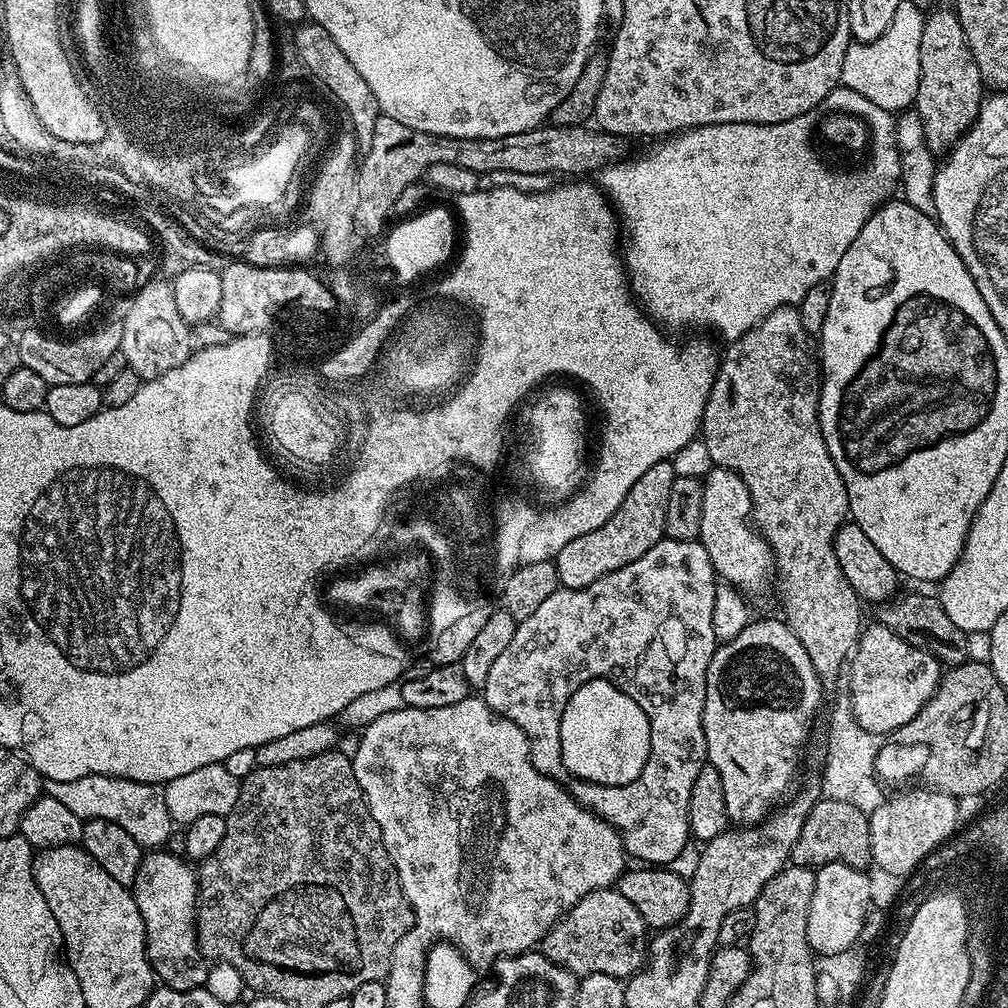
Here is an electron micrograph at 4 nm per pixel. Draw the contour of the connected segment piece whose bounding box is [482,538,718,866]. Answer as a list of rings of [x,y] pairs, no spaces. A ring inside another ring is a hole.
[[[659,540],[642,558],[630,562],[630,566],[622,566],[622,570],[614,570],[614,574],[606,574],[606,578],[598,578],[598,582],[590,582],[590,586],[585,588],[562,588],[556,589],[530,618],[519,621],[514,630],[514,639],[506,650],[502,650],[502,655],[494,662],[490,674],[486,678],[486,686],[482,689],[482,699],[492,712],[497,712],[502,718],[514,722],[526,734],[528,739],[528,749],[532,755],[532,761],[537,770],[544,776],[550,776],[553,780],[560,782],[565,779],[566,771],[562,760],[562,741],[561,727],[562,714],[570,702],[571,695],[574,694],[584,683],[594,679],[609,680],[622,691],[637,702],[638,706],[645,711],[646,718],[649,719],[650,726],[650,746],[649,760],[646,762],[645,769],[638,775],[636,781],[629,782],[625,785],[600,785],[592,781],[573,779],[570,784],[572,797],[580,803],[586,810],[590,810],[596,816],[601,816],[607,824],[611,824],[620,834],[624,842],[625,853],[632,856],[636,862],[643,862],[648,866],[668,866],[684,852],[684,847],[690,841],[688,831],[688,807],[690,806],[690,790],[694,790],[694,778],[698,778],[698,770],[708,759],[706,750],[706,738],[704,737],[704,703],[706,702],[706,674],[710,666],[710,658],[718,647],[718,641],[714,634],[714,623],[711,622],[714,611],[714,596],[718,585],[718,577],[714,566],[710,562],[710,554],[701,546],[699,540]]]

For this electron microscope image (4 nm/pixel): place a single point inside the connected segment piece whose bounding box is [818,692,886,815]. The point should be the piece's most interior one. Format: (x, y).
(848, 775)

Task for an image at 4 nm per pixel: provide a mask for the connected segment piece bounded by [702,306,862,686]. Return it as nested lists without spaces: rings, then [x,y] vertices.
[[[791,306],[774,309],[772,313],[766,314],[752,329],[746,330],[737,340],[731,341],[727,345],[728,349],[722,352],[719,357],[716,381],[710,390],[708,401],[704,407],[702,443],[706,446],[706,450],[710,450],[710,458],[715,467],[730,470],[734,474],[738,474],[738,478],[742,478],[742,482],[746,482],[746,490],[750,494],[750,502],[752,503],[751,519],[754,521],[756,531],[764,537],[764,541],[768,543],[768,549],[773,554],[774,572],[778,580],[780,576],[780,596],[784,599],[785,614],[783,613],[783,615],[786,617],[786,623],[798,638],[798,642],[802,642],[806,654],[810,654],[810,662],[818,674],[821,685],[829,686],[828,684],[834,683],[839,678],[840,667],[843,664],[845,667],[846,661],[853,653],[862,634],[862,623],[860,624],[862,601],[860,595],[854,590],[854,586],[850,586],[850,582],[846,582],[846,578],[842,574],[842,566],[838,566],[838,554],[834,554],[834,546],[832,545],[840,528],[850,516],[848,495],[846,494],[846,486],[842,482],[842,474],[838,474],[838,466],[834,466],[834,458],[830,458],[826,438],[822,438],[822,430],[820,429],[822,368],[818,363],[813,341],[811,344],[808,340],[811,340],[810,333],[806,330],[806,326],[802,326],[800,309]]]

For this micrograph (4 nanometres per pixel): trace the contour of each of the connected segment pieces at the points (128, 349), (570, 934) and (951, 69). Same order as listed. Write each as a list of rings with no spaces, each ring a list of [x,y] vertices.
[[[167,279],[141,283],[130,301],[132,305],[122,317],[122,342],[119,350],[126,358],[128,367],[144,382],[181,368],[194,351],[193,329],[182,318],[182,314],[178,314],[171,283]]]
[[[615,887],[596,888],[560,917],[559,922],[540,941],[538,948],[550,962],[573,972],[578,978],[587,976],[589,972],[631,978],[644,967],[650,955],[650,929],[644,923],[642,914],[638,914],[634,902],[622,898]]]
[[[933,9],[925,17],[920,39],[920,78],[913,103],[915,112],[922,118],[928,149],[947,151],[967,132],[983,104],[982,90],[981,72],[970,54],[955,11]]]

